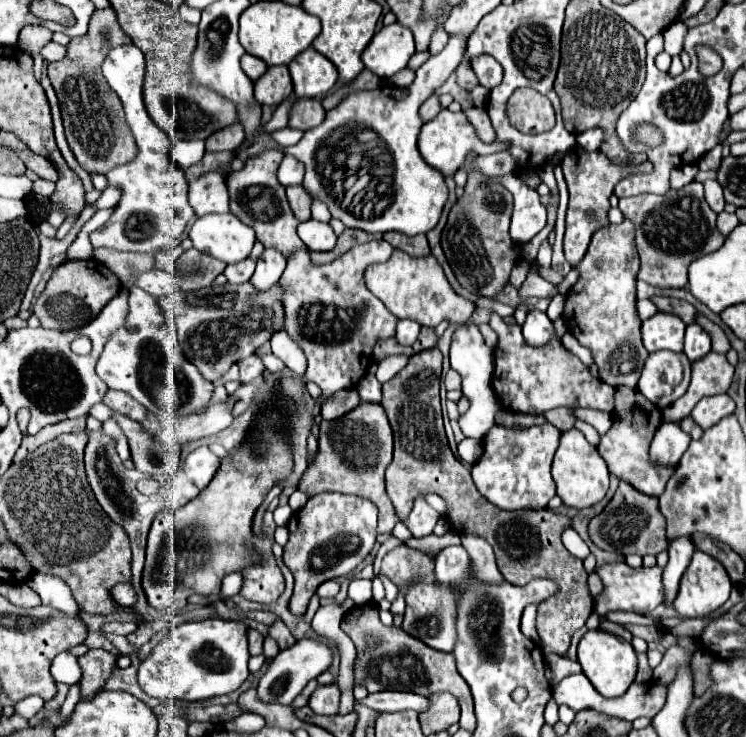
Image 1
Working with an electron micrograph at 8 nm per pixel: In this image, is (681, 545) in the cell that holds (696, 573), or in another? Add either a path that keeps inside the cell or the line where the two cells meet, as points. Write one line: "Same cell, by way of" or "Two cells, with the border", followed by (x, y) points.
Two cells, with the border (675, 613), (674, 601), (679, 593), (681, 578), (689, 567), (690, 559), (692, 559), (696, 551)

